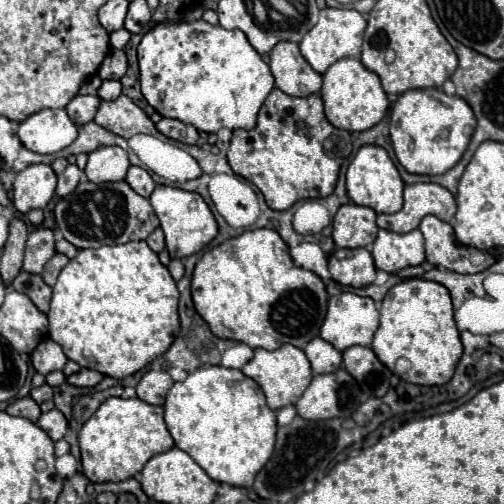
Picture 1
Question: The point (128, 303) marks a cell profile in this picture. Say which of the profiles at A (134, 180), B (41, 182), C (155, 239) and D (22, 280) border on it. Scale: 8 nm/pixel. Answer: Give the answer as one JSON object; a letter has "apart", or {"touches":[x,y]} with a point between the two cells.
{"A":{"touches":[113,244]},"B":"apart","C":{"touches":[150,248]},"D":{"touches":[50,301]}}

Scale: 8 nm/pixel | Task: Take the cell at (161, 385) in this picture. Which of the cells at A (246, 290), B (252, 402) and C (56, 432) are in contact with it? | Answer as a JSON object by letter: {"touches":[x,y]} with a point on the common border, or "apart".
{"A":"apart","B":{"touches":[166,394]},"C":"apart"}

